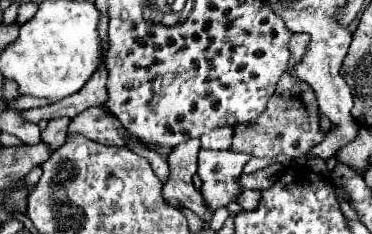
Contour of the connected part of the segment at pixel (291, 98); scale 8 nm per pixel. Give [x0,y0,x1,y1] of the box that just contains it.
[230,34,326,158]

